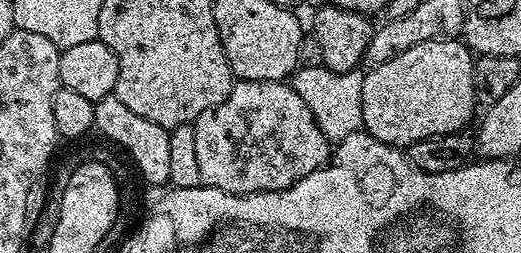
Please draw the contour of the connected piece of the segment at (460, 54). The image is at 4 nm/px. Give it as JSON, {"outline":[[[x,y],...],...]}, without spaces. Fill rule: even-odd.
{"outline":[[[433,38],[412,44],[408,52],[400,52],[392,56],[392,60],[384,60],[384,64],[369,67],[362,79],[362,124],[365,133],[389,146],[405,148],[428,136],[451,134],[463,129],[476,107],[474,59],[475,55],[465,41],[458,38]]]}

